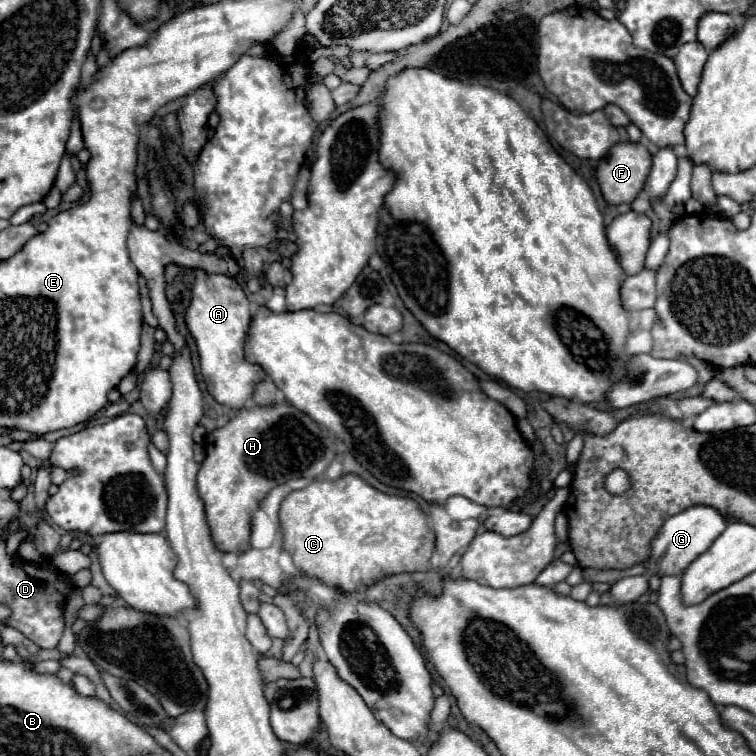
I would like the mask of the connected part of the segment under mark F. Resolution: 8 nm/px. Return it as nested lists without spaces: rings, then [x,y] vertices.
[[[618,142],[600,160],[596,180],[608,204],[632,204],[650,172],[652,156],[638,142]]]

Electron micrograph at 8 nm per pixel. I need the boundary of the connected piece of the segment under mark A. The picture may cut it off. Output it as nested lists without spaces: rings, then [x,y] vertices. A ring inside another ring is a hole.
[[[202,270],[194,274],[192,300],[186,310],[186,326],[196,342],[201,374],[210,396],[216,402],[234,408],[244,408],[254,394],[256,384],[266,376],[262,366],[248,362],[244,354],[250,320],[248,298],[236,280],[224,274],[204,274]]]

